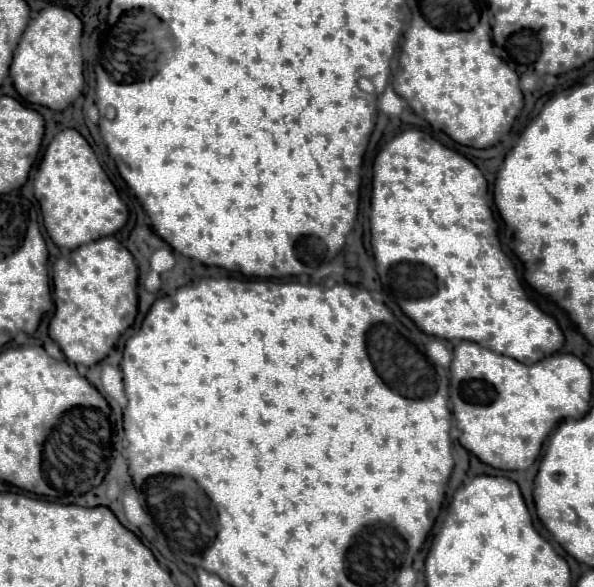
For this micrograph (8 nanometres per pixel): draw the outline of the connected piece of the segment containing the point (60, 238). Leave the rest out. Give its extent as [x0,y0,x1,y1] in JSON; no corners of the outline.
[35,129,129,249]

